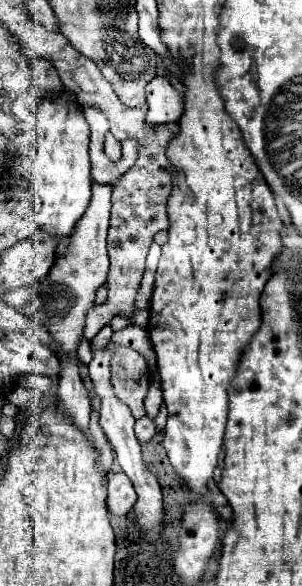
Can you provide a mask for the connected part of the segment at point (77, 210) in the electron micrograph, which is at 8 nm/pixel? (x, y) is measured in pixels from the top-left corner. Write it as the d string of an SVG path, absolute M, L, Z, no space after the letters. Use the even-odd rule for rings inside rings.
M65 94L57 100L43 100L35 114L37 140L35 160L29 170L29 192L33 196L35 222L53 236L57 244L65 244L77 220L83 216L91 200L91 174L89 174L89 124L81 108L69 104Z

